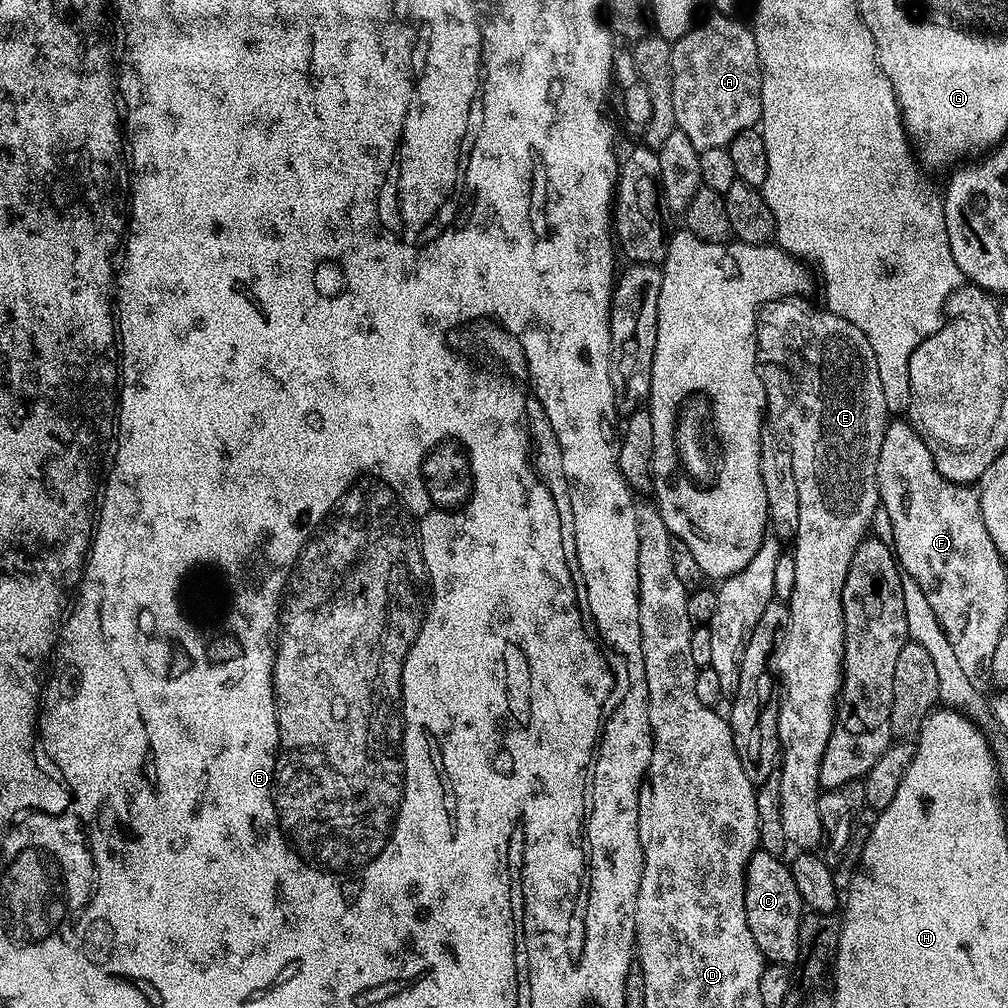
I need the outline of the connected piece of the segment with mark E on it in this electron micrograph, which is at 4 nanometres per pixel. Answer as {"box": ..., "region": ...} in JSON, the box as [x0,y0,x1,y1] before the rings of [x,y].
{"box":[756,296,890,850],"region":[[[788,296],[785,300],[775,300],[765,304],[760,310],[756,329],[756,363],[760,369],[760,377],[768,395],[767,415],[776,425],[785,444],[788,445],[794,466],[794,482],[798,482],[798,534],[794,541],[794,590],[786,601],[790,610],[788,632],[780,641],[774,653],[774,672],[778,677],[778,738],[780,739],[780,758],[778,761],[778,779],[780,782],[780,801],[782,802],[782,834],[789,845],[796,850],[816,850],[824,840],[822,822],[818,818],[818,798],[821,794],[820,767],[822,754],[826,750],[826,742],[830,738],[832,720],[836,716],[836,701],[840,698],[840,686],[844,675],[844,615],[842,614],[842,586],[846,582],[846,574],[850,570],[850,562],[854,558],[854,550],[869,535],[872,519],[877,508],[881,507],[880,492],[876,488],[876,463],[882,450],[882,438],[890,423],[890,413],[886,406],[886,397],[882,395],[882,378],[878,378],[878,362],[874,358],[874,346],[866,342],[866,334],[858,330],[858,326],[850,326],[846,318],[838,318],[833,312],[821,310],[819,307],[808,308],[804,298]]]}

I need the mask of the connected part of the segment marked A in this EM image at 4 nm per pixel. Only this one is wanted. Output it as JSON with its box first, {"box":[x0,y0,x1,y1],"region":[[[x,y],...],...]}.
{"box":[672,14,762,153],"region":[[[712,14],[709,20],[701,19],[685,36],[672,45],[672,97],[676,127],[694,142],[700,153],[715,148],[727,148],[742,130],[755,128],[762,114],[762,78],[758,62],[758,46],[747,23],[740,18]]]}

